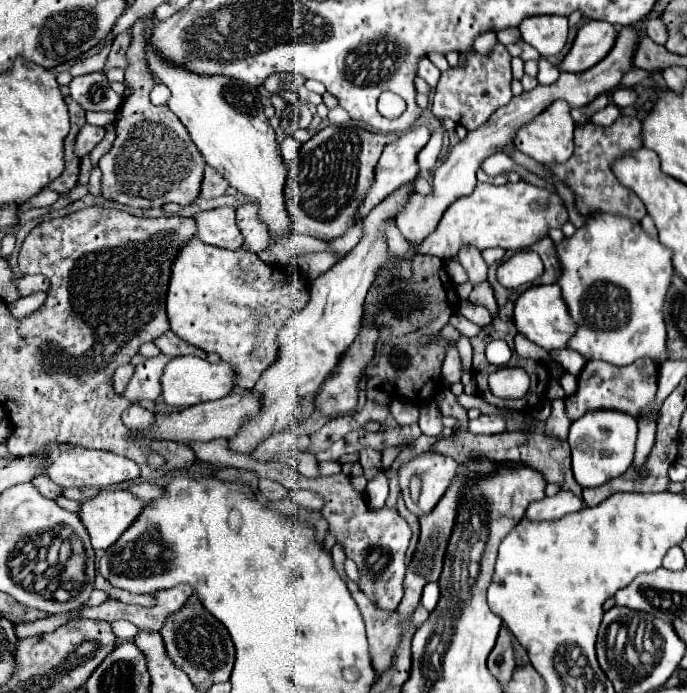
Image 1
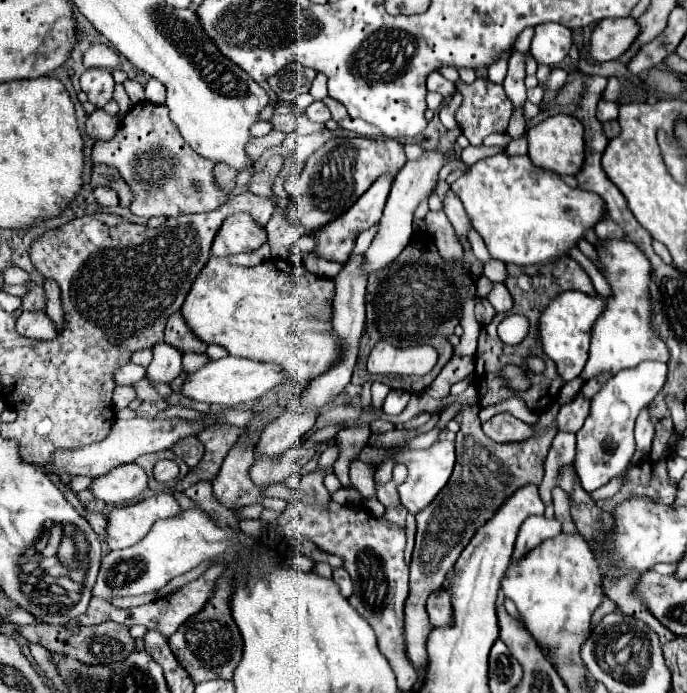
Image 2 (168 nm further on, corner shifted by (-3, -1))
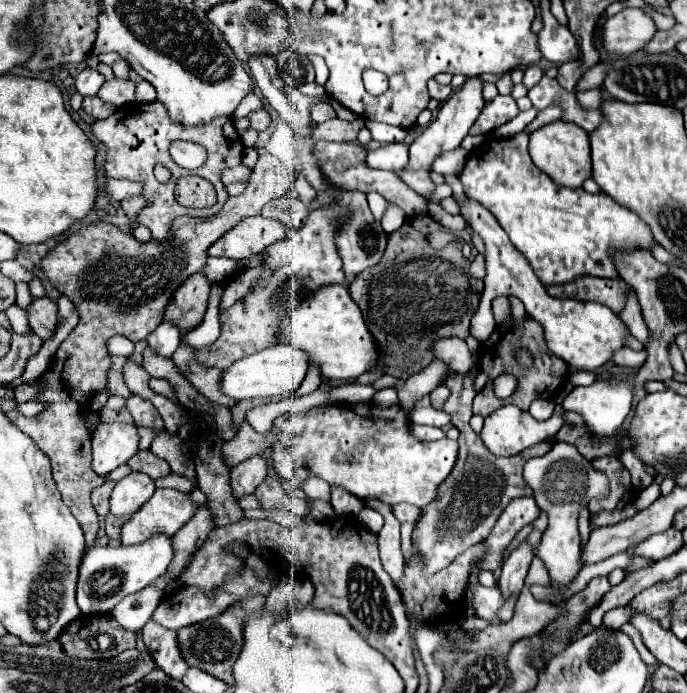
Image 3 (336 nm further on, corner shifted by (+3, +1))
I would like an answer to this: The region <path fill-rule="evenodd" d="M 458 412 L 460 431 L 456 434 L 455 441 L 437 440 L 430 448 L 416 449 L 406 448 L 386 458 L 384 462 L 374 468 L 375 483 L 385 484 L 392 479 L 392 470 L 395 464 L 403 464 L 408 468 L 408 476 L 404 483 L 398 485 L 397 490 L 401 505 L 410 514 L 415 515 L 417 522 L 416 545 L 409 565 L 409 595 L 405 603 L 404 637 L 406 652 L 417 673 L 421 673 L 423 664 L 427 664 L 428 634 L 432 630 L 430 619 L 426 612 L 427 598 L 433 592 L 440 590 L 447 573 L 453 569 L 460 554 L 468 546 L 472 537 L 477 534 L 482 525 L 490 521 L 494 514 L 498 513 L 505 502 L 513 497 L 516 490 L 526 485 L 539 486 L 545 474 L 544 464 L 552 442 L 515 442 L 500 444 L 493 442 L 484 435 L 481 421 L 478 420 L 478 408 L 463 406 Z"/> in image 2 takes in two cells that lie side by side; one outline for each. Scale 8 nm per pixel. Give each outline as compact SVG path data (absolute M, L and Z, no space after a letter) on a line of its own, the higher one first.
M463 406L458 412L460 431L455 440L455 466L449 482L434 501L415 514L416 545L409 565L409 595L405 603L404 637L406 652L417 673L427 664L428 634L432 630L426 612L427 598L440 590L447 573L482 525L498 513L516 490L526 485L539 486L545 474L544 464L552 442L515 442L500 444L484 435L478 408Z
M437 440L432 444L430 448L416 449L406 448L406 450L400 450L396 454L386 458L384 462L378 464L374 468L374 481L375 483L385 484L389 483L392 479L392 470L395 464L403 464L408 468L408 476L404 483L398 485L397 490L401 505L404 506L410 514L418 514L421 510L424 510L430 502L434 501L437 494L440 493L443 486L449 482L451 474L453 474L453 468L455 466L455 441Z

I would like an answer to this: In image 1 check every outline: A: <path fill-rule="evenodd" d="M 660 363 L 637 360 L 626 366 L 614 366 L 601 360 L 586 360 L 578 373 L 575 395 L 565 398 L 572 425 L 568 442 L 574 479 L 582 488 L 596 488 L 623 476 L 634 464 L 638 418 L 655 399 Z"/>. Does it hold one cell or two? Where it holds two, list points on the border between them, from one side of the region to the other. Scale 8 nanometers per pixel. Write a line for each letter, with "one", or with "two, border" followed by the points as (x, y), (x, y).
A: two, border (637, 418), (621, 410), (604, 408), (586, 412), (571, 421)

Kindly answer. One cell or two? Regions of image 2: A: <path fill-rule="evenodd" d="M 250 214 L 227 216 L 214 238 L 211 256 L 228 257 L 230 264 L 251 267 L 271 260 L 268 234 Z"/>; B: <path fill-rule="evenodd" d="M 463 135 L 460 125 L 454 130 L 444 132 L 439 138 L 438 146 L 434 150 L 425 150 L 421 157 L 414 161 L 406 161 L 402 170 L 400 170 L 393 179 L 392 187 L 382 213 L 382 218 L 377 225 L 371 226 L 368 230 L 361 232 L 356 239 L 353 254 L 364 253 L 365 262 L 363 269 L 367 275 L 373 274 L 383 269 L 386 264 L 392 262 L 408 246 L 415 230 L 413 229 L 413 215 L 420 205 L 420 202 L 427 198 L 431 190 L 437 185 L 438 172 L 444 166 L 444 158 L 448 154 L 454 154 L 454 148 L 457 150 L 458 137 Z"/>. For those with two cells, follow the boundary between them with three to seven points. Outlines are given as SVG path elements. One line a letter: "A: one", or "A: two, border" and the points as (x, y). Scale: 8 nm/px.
A: two, border (266, 243), (253, 251), (231, 254), (228, 257)
B: two, border (377, 225), (377, 231), (365, 253)

